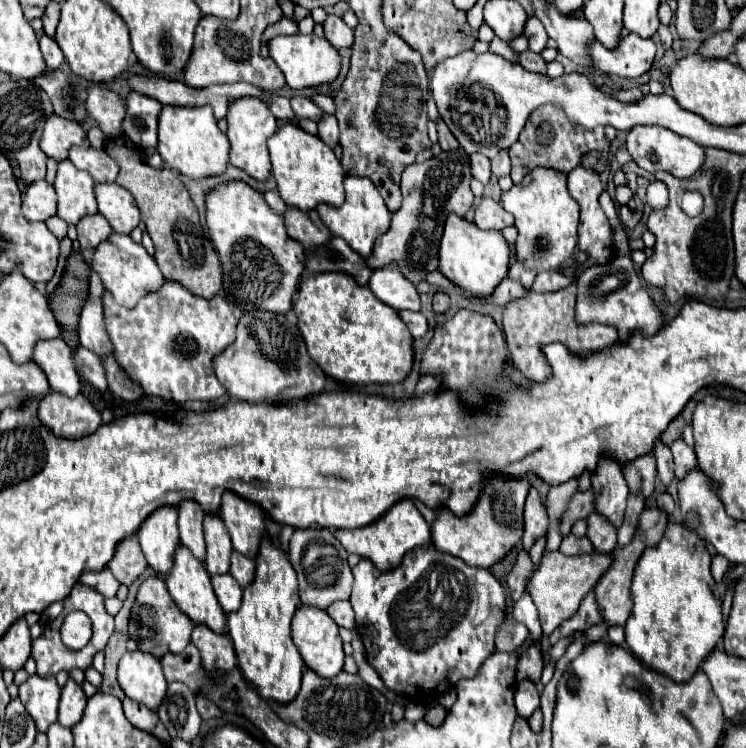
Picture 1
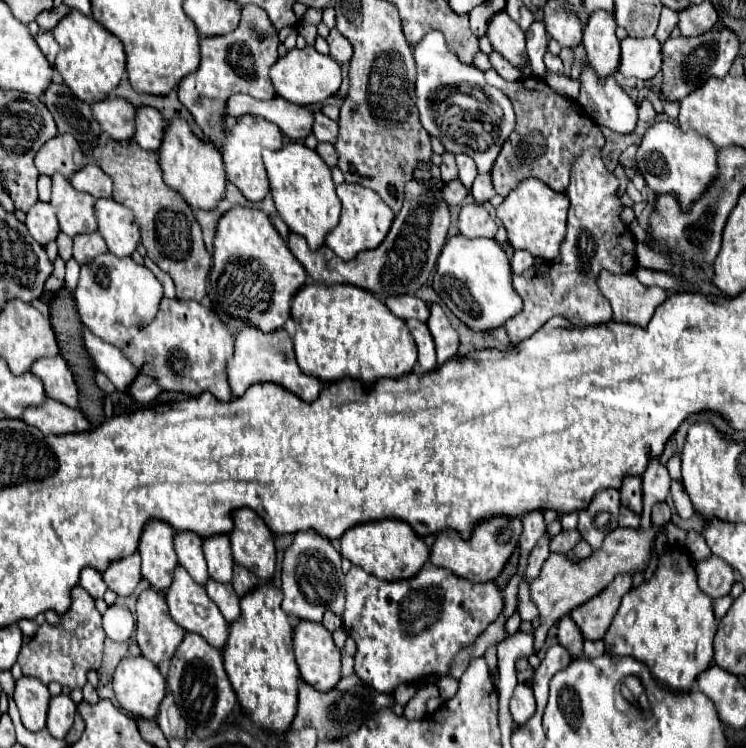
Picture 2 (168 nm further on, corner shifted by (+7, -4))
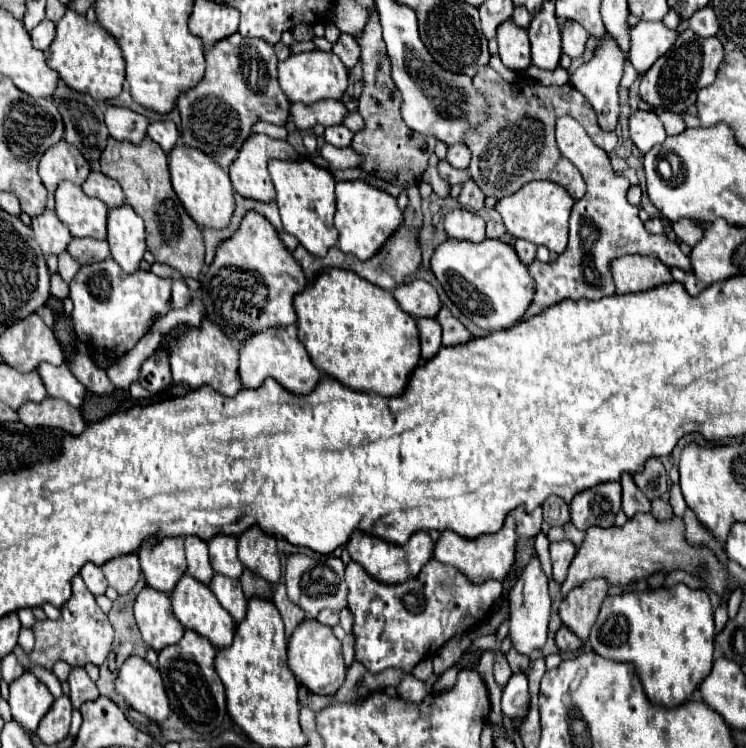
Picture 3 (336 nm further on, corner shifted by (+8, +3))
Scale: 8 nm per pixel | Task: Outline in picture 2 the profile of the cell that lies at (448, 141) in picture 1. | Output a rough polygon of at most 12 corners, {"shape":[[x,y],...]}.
{"shape":[[444,153],[442,181],[456,179],[458,169],[452,153]]}

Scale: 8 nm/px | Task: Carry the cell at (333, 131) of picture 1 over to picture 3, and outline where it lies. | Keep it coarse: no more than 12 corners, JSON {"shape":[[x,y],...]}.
{"shape":[[323,144],[321,156],[339,170],[355,168],[361,158],[349,146]]}

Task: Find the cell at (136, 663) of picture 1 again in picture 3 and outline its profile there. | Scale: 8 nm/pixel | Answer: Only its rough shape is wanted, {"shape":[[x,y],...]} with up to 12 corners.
{"shape":[[145,658],[123,662],[115,690],[157,724],[169,716],[161,674]]}

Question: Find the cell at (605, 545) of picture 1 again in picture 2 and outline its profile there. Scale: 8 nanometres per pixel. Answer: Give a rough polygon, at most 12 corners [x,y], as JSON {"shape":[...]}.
{"shape":[[582,539],[566,557],[580,561],[592,555],[592,547]]}

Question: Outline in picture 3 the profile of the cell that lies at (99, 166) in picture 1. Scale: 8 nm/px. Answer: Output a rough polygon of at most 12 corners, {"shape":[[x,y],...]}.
{"shape":[[99,170],[83,182],[87,196],[103,200],[109,208],[125,204],[119,182]]}

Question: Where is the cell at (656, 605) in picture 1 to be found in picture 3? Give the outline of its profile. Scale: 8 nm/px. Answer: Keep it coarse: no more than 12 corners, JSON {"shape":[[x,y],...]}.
{"shape":[[709,594],[605,598],[589,642],[633,664],[651,702],[689,700],[713,666]]}

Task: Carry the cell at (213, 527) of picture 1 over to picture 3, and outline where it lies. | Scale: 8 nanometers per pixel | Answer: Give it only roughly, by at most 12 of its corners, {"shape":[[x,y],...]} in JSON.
{"shape":[[217,534],[209,544],[213,570],[239,578],[237,538]]}

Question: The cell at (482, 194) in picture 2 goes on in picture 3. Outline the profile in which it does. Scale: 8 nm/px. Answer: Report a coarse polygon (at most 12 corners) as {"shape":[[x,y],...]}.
{"shape":[[469,178],[459,194],[463,208],[479,212],[485,194]]}

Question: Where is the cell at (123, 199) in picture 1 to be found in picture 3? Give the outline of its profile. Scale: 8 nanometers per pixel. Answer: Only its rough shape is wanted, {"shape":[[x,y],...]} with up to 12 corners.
{"shape":[[127,204],[109,208],[107,242],[125,272],[145,252],[141,216]]}

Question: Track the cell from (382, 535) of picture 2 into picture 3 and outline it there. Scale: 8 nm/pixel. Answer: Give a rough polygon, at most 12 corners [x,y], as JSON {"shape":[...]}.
{"shape":[[355,530],[351,560],[383,584],[415,578],[433,556],[427,532],[405,546]]}

